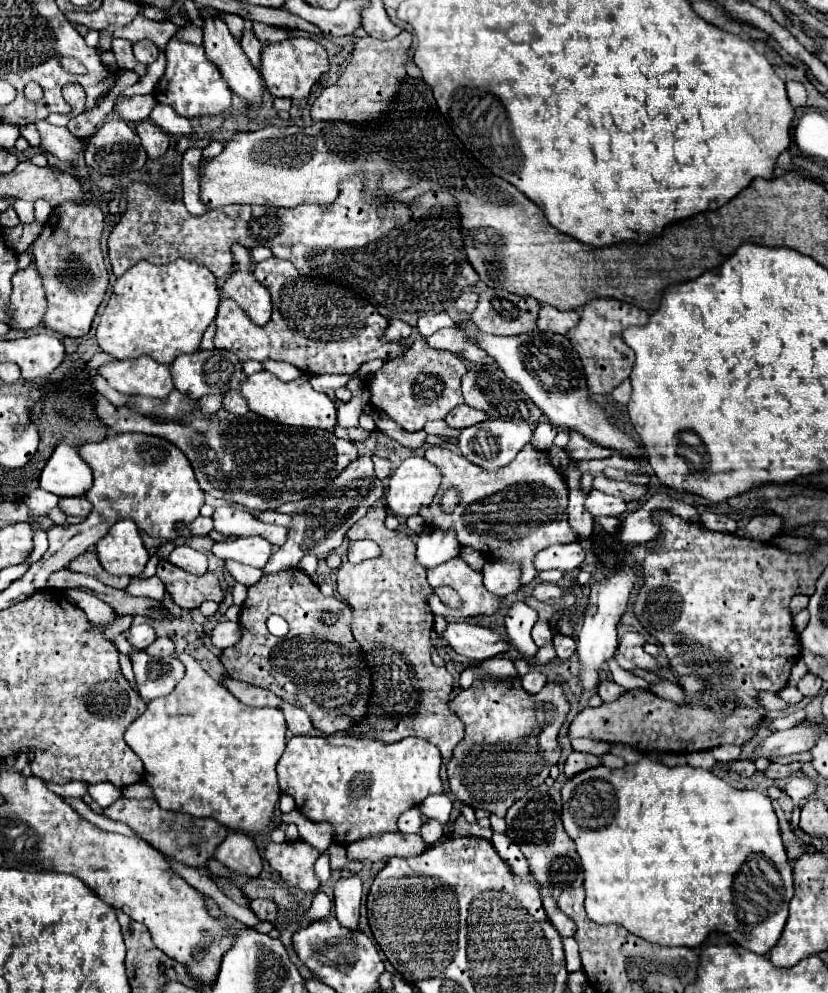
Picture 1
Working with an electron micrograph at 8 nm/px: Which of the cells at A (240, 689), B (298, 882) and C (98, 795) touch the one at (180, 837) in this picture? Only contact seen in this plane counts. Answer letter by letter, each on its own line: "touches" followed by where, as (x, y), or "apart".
A: apart
B: apart
C: touches (112, 803)

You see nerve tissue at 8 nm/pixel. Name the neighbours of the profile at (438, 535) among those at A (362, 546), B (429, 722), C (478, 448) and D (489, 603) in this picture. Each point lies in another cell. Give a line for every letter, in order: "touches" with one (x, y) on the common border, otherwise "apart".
A: apart
B: touches (416, 558)
C: apart
D: touches (442, 562)

